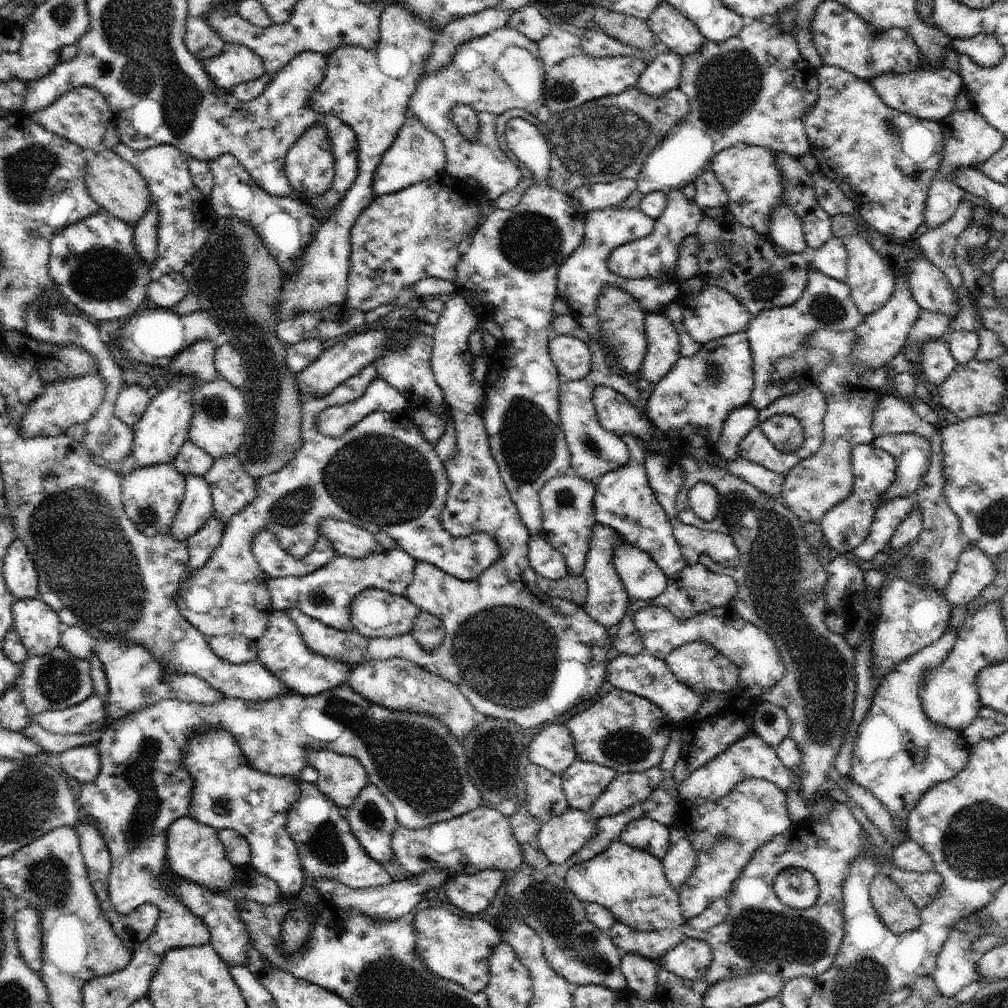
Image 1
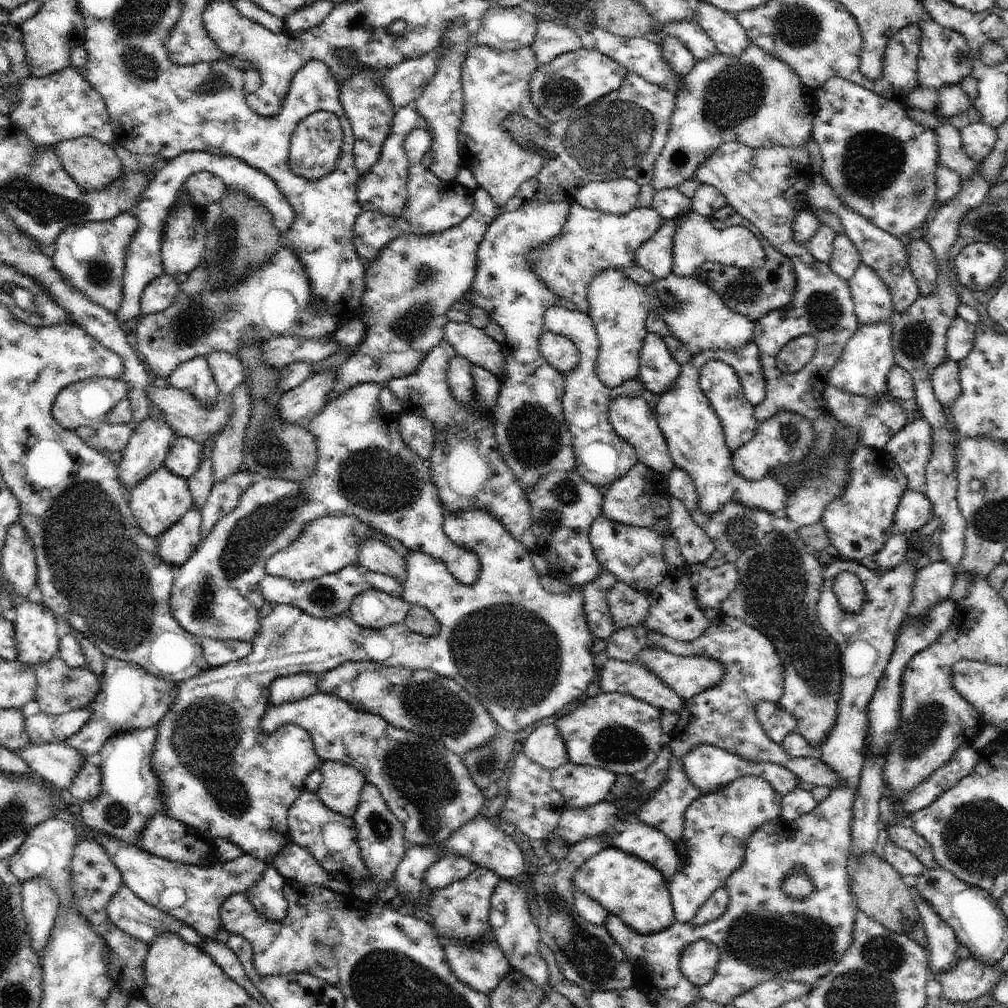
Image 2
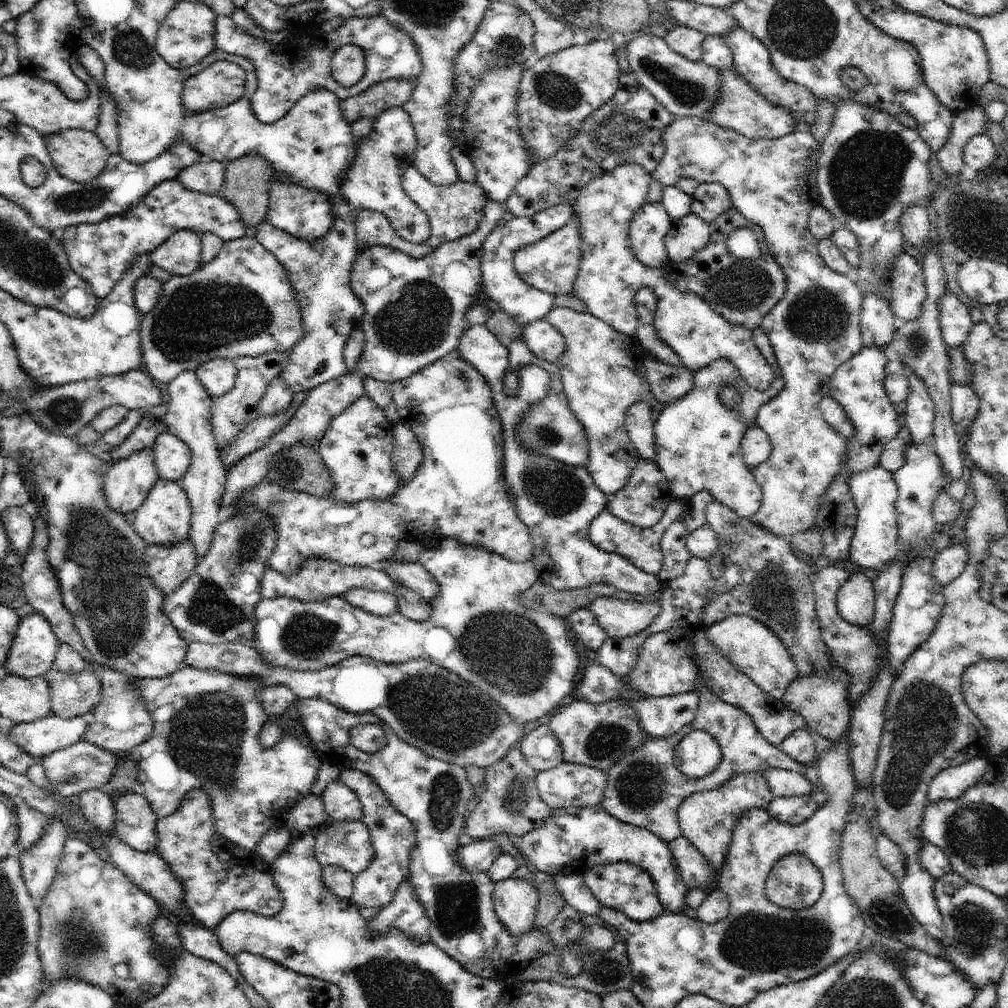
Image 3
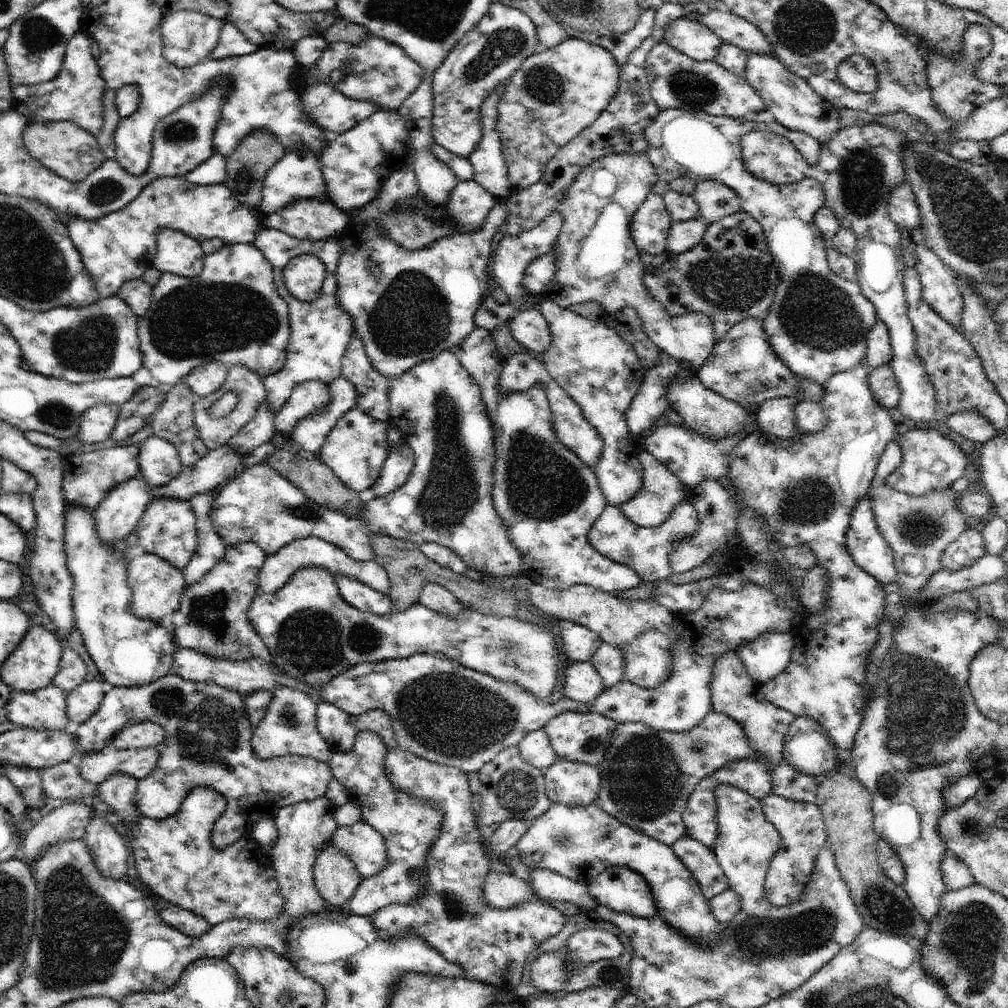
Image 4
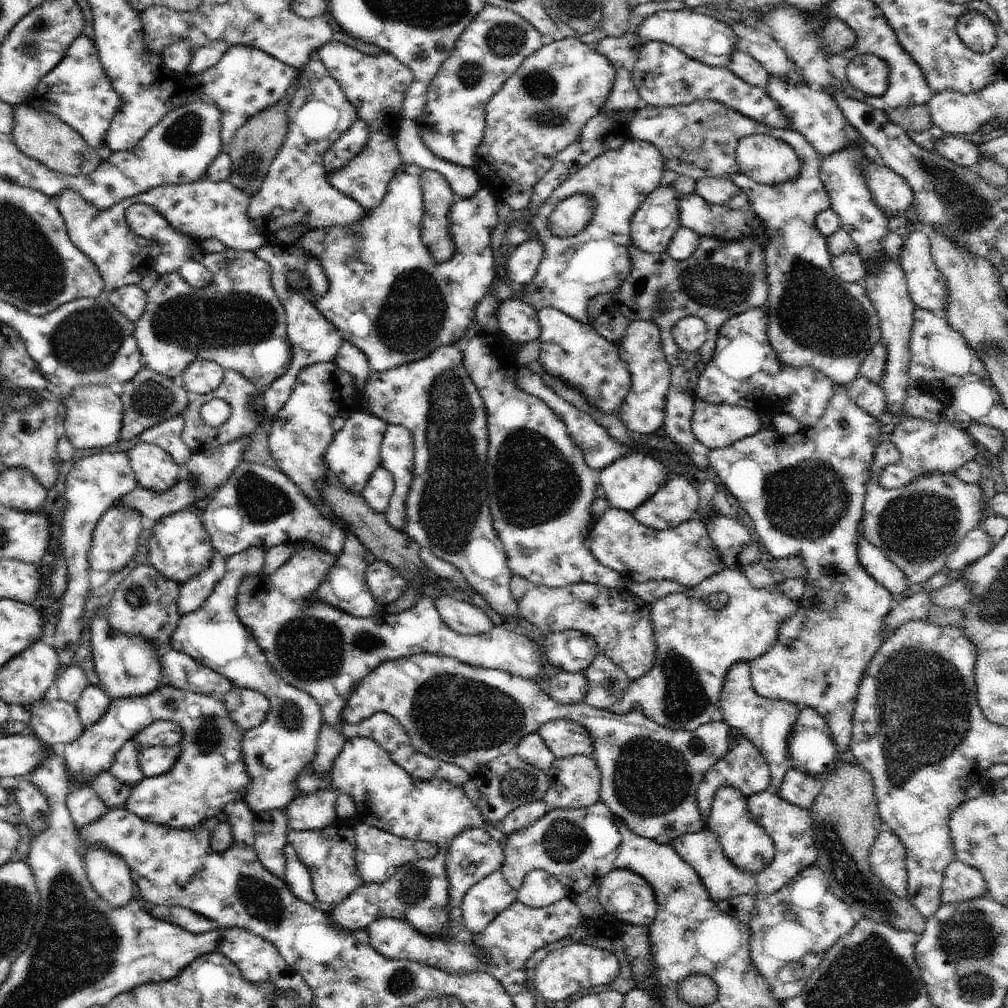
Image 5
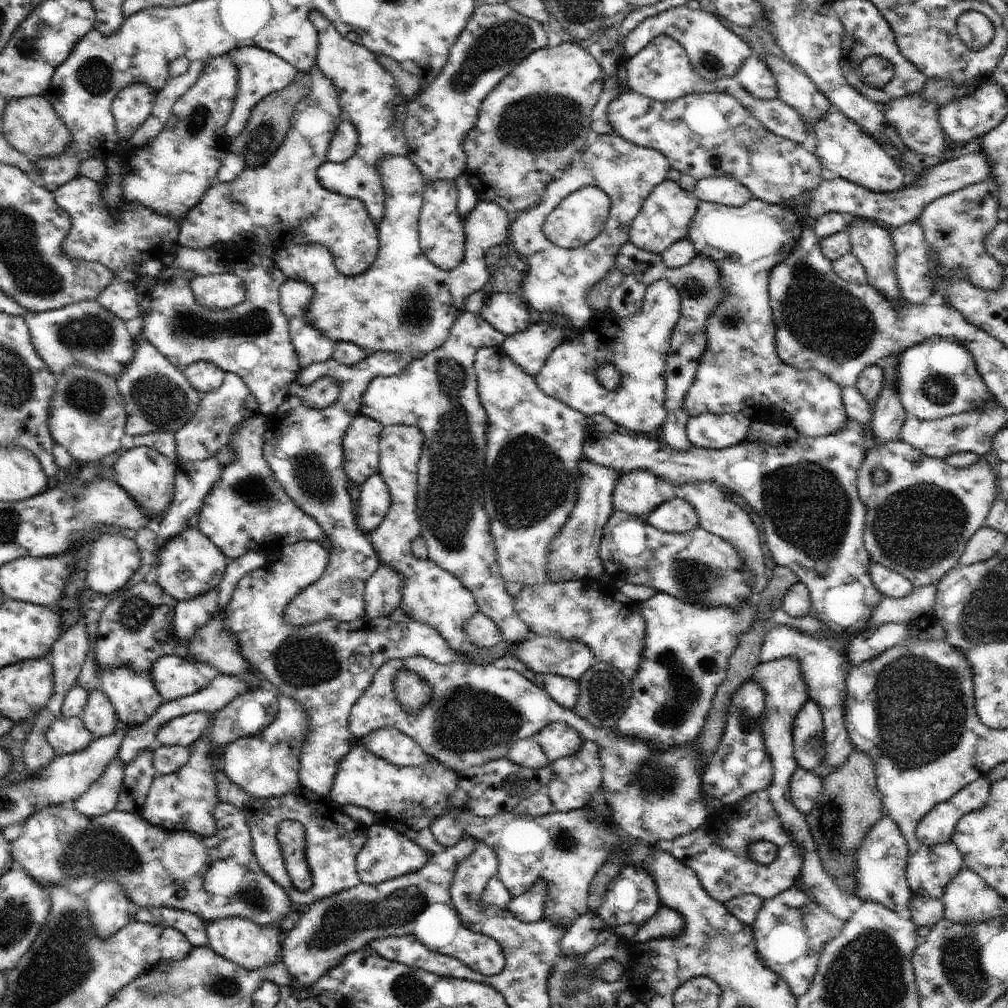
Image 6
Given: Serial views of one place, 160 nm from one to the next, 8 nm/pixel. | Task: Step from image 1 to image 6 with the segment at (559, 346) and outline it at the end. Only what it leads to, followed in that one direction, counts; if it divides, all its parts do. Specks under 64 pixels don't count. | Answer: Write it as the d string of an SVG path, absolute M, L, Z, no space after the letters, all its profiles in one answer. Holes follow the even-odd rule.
M488 293L480 316L506 337L527 330L532 324L530 306L516 293Z

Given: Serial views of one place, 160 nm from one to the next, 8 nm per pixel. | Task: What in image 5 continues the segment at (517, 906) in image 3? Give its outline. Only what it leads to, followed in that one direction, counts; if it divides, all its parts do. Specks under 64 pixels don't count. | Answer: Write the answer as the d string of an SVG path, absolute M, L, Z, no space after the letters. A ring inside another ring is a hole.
M500 870L476 883L464 895L462 912L465 927L479 933L488 923L517 900L514 890Z

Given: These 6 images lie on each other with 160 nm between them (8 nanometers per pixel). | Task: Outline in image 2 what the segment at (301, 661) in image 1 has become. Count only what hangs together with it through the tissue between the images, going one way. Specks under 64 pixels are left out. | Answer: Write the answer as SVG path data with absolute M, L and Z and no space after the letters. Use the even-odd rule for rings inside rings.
M298 673L276 678L270 687L270 704L279 707L284 703L308 698L318 691L319 678L320 676L314 673Z

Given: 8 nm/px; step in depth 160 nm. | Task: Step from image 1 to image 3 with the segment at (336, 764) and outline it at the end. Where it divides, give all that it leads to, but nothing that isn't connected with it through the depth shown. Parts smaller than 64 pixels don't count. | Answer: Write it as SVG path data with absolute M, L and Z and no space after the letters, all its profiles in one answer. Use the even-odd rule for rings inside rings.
M342 780L330 782L320 796L324 810L335 822L357 822L362 819L362 806L356 792Z

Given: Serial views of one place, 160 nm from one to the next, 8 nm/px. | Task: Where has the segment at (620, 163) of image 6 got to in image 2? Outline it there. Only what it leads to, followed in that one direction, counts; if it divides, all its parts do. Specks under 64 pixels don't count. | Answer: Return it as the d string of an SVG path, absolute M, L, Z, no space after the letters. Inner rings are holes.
M631 178L592 181L580 188L574 200L584 208L625 215L638 206L640 185ZM604 269L589 284L589 309L600 341L597 358L598 378L607 387L617 387L631 378L638 378L639 354L648 334L645 320L649 312L663 318L671 333L687 345L693 357L704 351L740 351L753 340L755 323L730 311L722 299L705 284L692 277L670 273L652 284L641 285L626 277L620 269Z

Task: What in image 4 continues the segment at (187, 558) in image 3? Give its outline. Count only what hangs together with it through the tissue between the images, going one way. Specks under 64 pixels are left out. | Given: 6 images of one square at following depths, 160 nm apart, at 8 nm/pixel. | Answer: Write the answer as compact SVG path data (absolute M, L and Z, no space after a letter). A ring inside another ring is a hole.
M144 553L142 556L128 560L127 583L133 590L128 610L136 618L162 624L166 624L171 614L178 610L187 586L183 570L177 569L168 564L167 560L152 553Z

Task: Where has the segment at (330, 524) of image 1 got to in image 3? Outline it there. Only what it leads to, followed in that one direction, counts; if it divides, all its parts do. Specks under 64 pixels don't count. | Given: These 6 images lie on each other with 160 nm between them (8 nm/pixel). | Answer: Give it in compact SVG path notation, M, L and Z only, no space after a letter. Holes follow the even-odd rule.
M394 558L380 561L376 566L388 574L396 585L404 586L416 592L429 604L434 596L438 596L438 585L432 580L424 566L420 563L396 562Z

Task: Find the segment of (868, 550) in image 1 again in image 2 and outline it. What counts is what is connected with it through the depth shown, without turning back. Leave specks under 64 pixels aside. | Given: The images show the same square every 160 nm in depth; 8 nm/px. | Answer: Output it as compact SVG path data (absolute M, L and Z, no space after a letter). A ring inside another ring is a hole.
M906 489L896 509L893 524L888 534L919 531L924 524L934 518L933 504L924 494L924 490Z

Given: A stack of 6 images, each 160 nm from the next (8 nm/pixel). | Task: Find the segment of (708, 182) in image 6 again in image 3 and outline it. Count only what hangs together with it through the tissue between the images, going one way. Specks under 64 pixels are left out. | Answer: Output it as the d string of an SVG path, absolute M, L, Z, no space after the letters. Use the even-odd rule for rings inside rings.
M700 183L691 198L691 213L708 224L714 222L720 214L725 214L726 210L733 208L728 190L718 183Z

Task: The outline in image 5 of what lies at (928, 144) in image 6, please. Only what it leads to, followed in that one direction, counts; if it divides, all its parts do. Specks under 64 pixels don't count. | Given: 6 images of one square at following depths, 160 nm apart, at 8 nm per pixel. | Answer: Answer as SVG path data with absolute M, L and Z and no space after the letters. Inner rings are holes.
M964 136L940 137L933 148L945 159L961 167L970 168L980 162L979 144L969 142Z

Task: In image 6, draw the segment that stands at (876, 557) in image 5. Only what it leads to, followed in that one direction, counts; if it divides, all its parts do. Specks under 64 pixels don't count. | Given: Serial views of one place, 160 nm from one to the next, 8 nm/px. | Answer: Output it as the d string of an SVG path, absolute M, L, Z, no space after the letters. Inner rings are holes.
M870 560L870 576L872 583L884 597L904 598L914 590L912 582L874 560Z

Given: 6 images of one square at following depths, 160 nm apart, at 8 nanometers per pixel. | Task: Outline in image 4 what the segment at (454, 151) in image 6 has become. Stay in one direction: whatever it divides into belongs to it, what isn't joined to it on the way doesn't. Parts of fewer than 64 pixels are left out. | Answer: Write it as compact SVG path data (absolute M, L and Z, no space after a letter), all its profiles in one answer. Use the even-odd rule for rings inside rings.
M498 2L490 5L482 20L454 45L440 68L433 74L431 130L434 143L462 158L468 158L472 151L476 150L483 135L480 116L483 102L498 84L502 81L508 82L508 79L520 68L520 65L535 53L538 43L536 33L532 19L521 10Z

